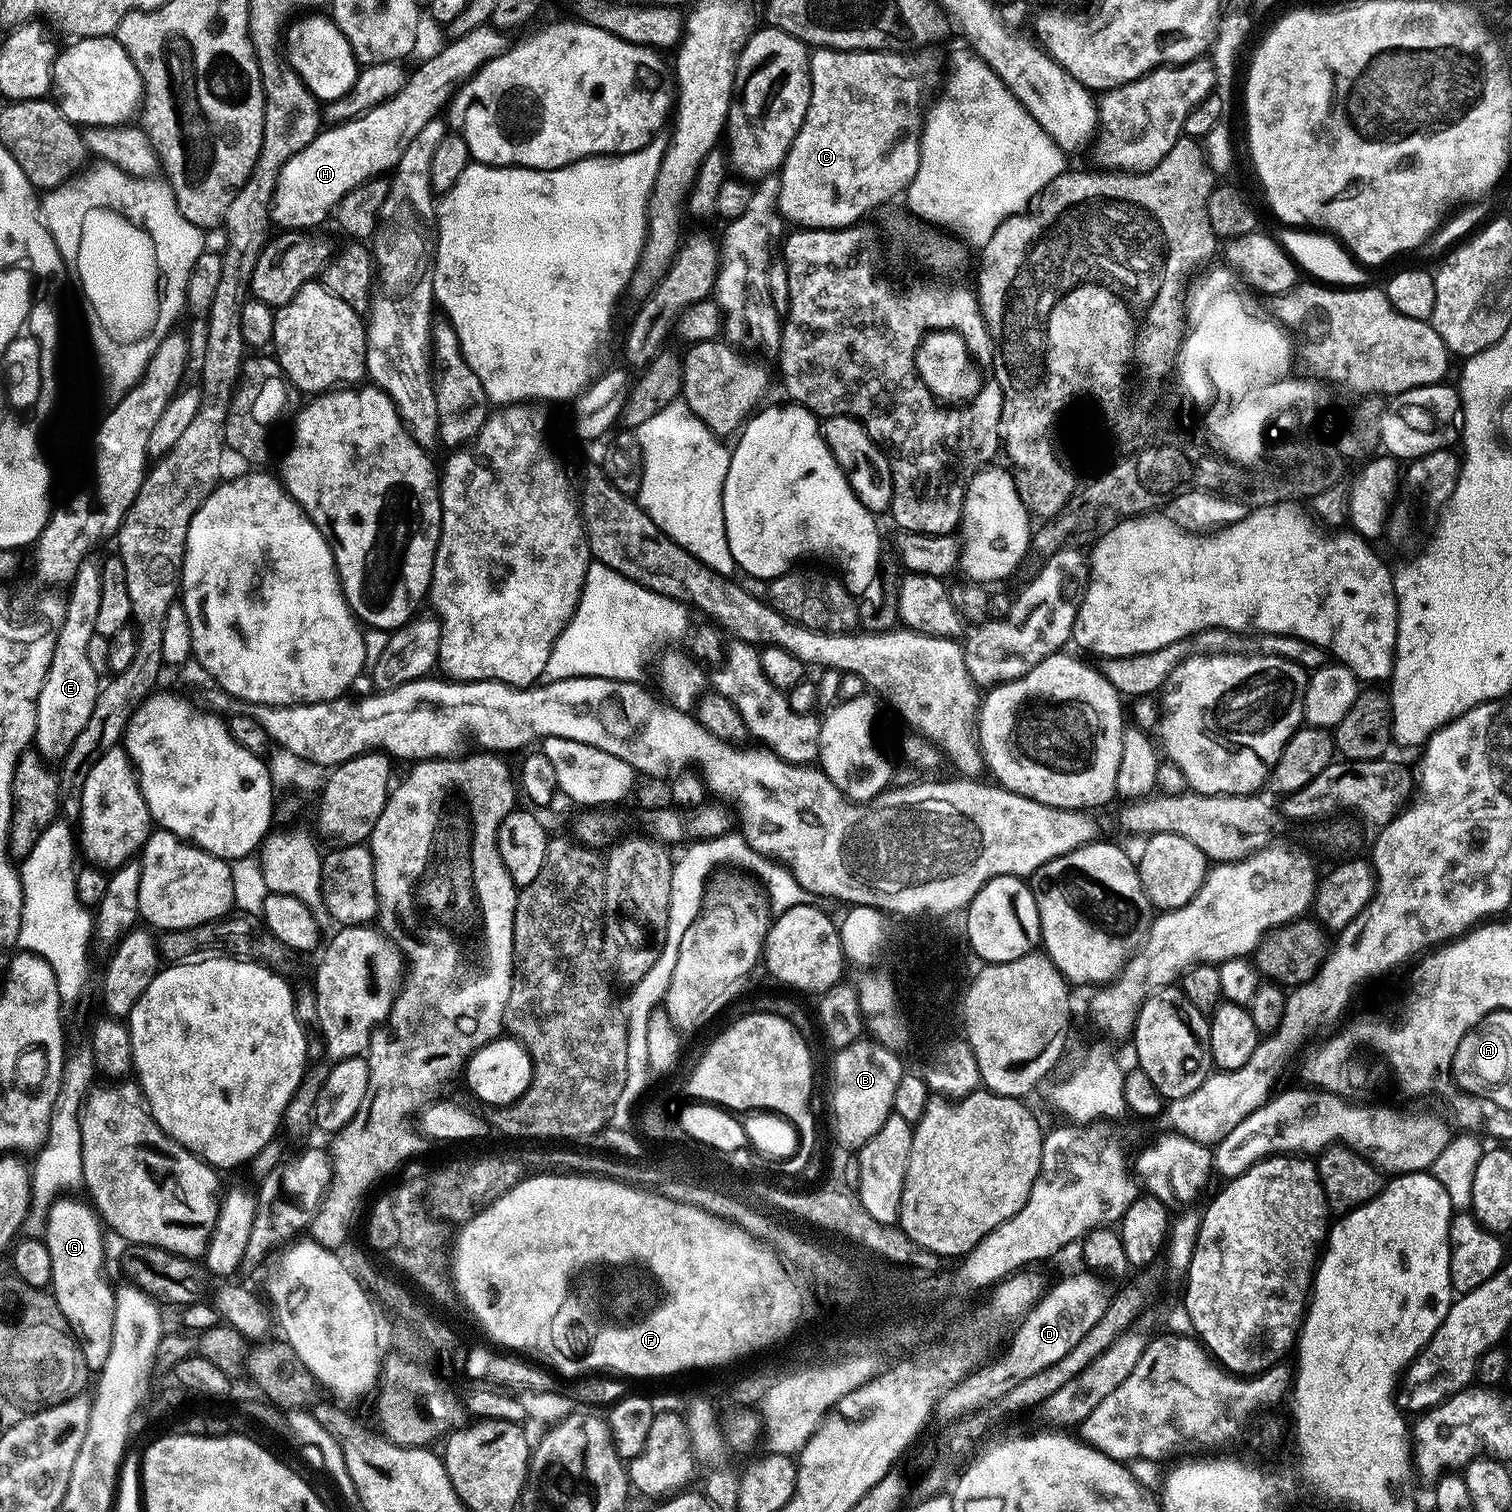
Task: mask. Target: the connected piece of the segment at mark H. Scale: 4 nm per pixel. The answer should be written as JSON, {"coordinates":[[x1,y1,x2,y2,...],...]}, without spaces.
{"coordinates":[[491,26,475,28,470,30,470,34,449,39,449,44,441,52,436,52,429,60,422,61,420,68,411,69,407,82,402,86,402,90,398,90,398,94,394,94,394,98,374,106,366,114,350,122,325,127,314,138,314,142,310,142,310,146,298,150,298,154,294,154,294,158,290,158,286,166,282,166,272,199,273,225,281,224,279,227,284,230,316,230,327,216,329,219,336,204,342,202,342,198,350,194,350,190,362,186,367,180,375,180,391,173,398,158,402,158,406,146,414,142,414,134,418,134,418,130,422,130,426,122,441,115,442,109,456,95,456,89,486,62,501,56,506,50,504,40,505,33]]}

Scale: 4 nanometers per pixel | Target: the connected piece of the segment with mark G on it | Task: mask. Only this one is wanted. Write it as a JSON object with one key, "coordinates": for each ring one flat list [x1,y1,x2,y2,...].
{"coordinates":[[61,1198,52,1205,42,1239,50,1250,52,1297,58,1302,66,1322,72,1327,83,1367,98,1370,106,1366,106,1358,110,1358,110,1342,114,1338,116,1293,113,1285,108,1285,108,1280,104,1277,106,1232,102,1221,91,1203,83,1199,72,1199,76,1198]]}

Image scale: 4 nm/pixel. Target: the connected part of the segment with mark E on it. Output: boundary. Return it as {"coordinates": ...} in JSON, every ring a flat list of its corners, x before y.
{"coordinates":[[85,562,76,571,76,578,70,585,70,591,72,593,66,596,64,618,60,621,56,632,56,645,50,670,38,694,34,748,48,762,63,761,74,738,82,734,82,726,86,726,102,687,101,677,96,675,90,658,87,657,87,644,91,636,96,634,98,605,102,599,99,567,95,563,92,565,92,562]]}

